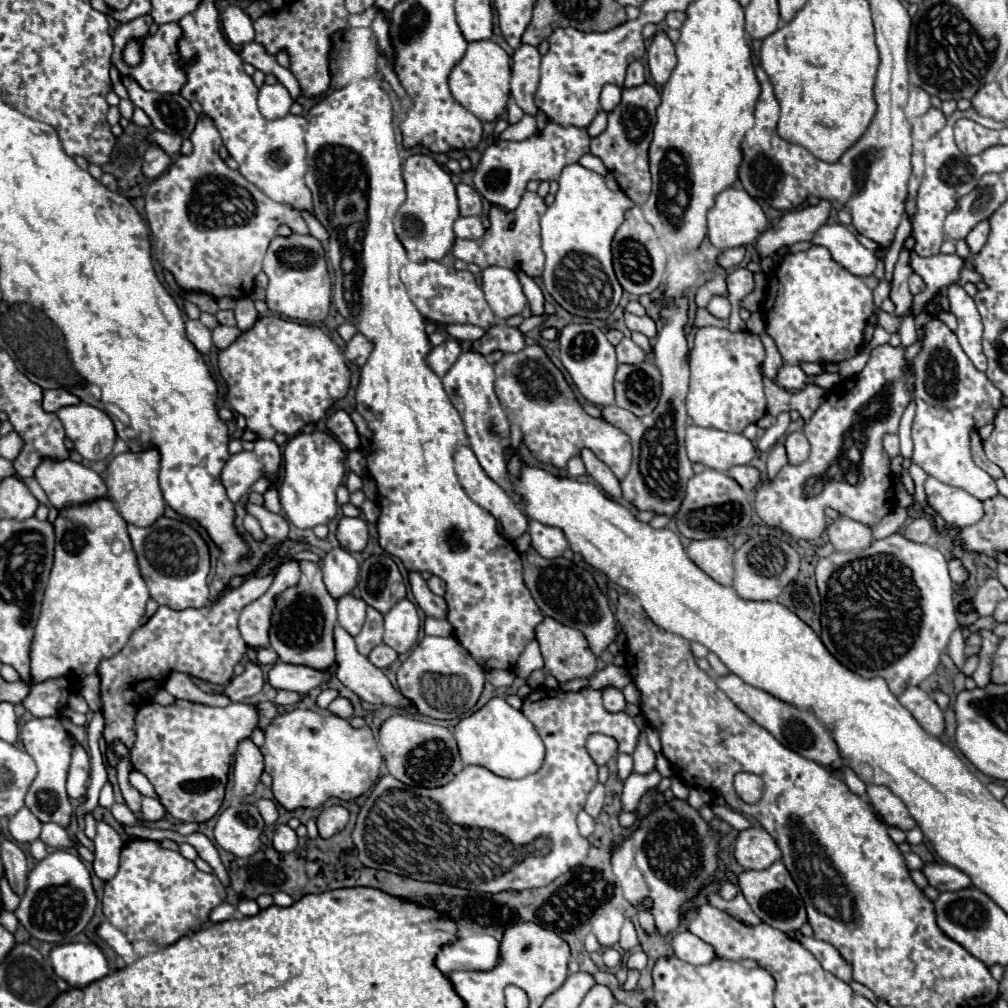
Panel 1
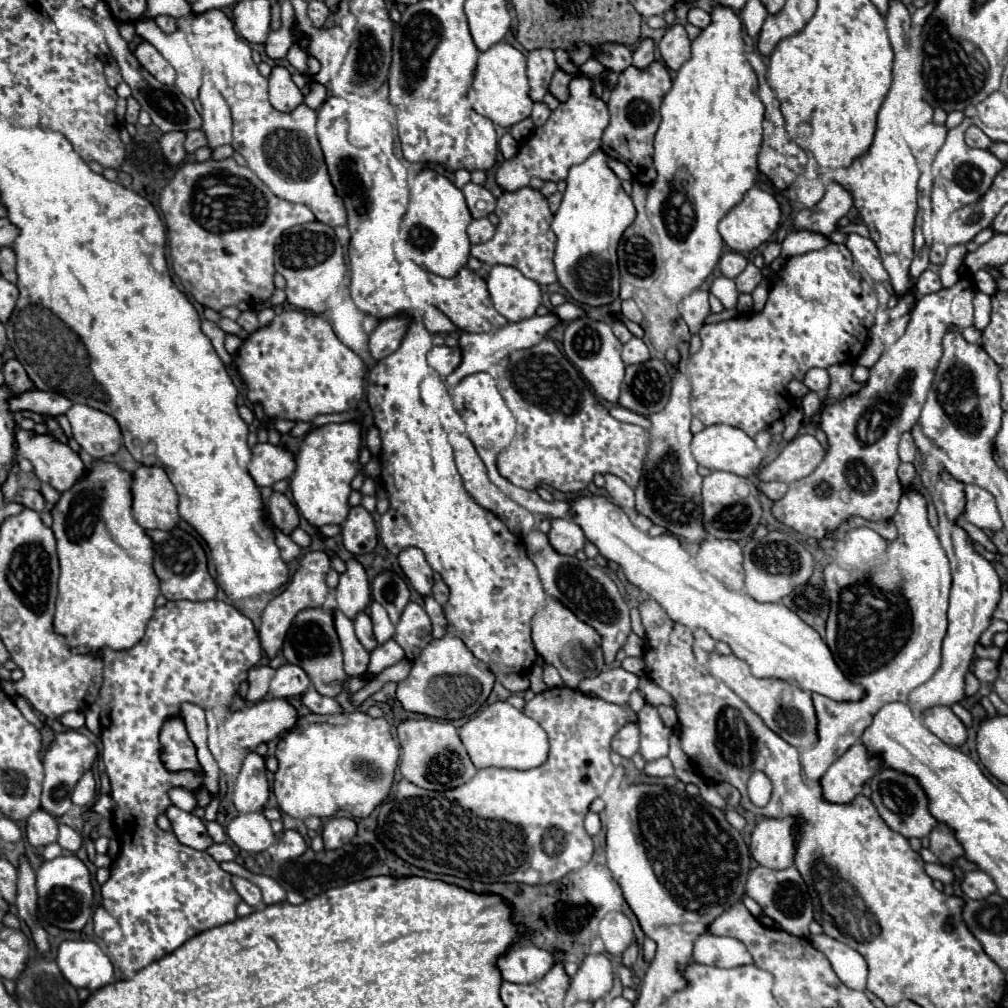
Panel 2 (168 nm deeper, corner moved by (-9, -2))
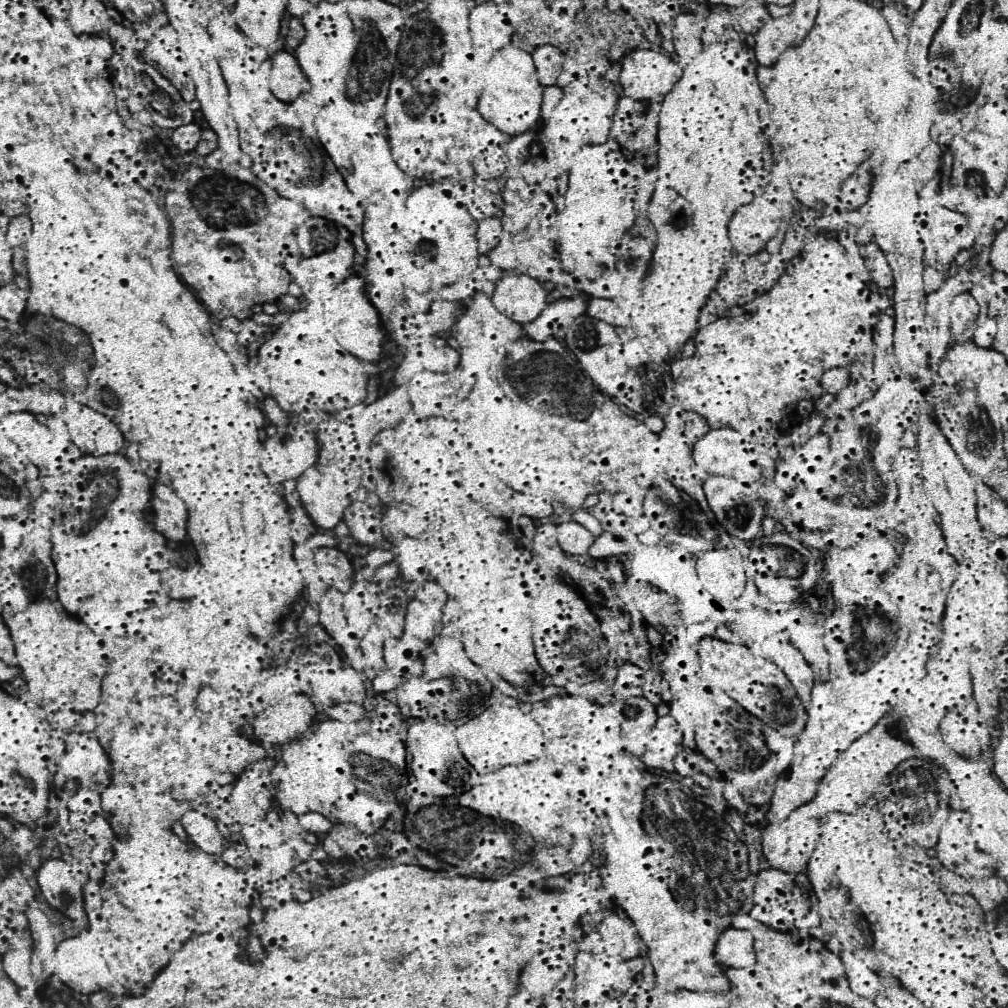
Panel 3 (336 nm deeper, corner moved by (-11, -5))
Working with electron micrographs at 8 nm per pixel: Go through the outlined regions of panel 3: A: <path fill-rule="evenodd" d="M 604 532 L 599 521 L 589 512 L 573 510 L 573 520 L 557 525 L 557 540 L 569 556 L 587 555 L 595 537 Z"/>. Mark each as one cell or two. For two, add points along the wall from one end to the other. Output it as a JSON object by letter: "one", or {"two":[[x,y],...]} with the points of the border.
{"A":{"two":[[572,520],[583,526],[594,537]]}}

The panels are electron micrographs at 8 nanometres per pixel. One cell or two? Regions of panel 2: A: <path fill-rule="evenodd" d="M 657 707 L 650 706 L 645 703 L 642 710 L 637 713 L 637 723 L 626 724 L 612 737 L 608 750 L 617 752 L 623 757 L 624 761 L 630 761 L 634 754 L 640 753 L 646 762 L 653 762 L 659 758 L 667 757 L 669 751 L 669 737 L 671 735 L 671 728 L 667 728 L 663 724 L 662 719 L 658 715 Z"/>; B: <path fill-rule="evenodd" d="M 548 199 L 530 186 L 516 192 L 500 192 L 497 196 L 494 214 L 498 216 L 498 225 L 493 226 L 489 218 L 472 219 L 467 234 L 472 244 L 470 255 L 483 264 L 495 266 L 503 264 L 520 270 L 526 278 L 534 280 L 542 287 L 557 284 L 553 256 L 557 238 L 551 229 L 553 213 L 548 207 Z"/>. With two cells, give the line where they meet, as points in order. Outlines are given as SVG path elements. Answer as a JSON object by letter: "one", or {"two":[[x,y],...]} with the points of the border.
{"A":{"two":[[637,723],[638,738],[639,752]]},"B":{"two":[[495,226],[494,233],[489,239],[472,245]]}}

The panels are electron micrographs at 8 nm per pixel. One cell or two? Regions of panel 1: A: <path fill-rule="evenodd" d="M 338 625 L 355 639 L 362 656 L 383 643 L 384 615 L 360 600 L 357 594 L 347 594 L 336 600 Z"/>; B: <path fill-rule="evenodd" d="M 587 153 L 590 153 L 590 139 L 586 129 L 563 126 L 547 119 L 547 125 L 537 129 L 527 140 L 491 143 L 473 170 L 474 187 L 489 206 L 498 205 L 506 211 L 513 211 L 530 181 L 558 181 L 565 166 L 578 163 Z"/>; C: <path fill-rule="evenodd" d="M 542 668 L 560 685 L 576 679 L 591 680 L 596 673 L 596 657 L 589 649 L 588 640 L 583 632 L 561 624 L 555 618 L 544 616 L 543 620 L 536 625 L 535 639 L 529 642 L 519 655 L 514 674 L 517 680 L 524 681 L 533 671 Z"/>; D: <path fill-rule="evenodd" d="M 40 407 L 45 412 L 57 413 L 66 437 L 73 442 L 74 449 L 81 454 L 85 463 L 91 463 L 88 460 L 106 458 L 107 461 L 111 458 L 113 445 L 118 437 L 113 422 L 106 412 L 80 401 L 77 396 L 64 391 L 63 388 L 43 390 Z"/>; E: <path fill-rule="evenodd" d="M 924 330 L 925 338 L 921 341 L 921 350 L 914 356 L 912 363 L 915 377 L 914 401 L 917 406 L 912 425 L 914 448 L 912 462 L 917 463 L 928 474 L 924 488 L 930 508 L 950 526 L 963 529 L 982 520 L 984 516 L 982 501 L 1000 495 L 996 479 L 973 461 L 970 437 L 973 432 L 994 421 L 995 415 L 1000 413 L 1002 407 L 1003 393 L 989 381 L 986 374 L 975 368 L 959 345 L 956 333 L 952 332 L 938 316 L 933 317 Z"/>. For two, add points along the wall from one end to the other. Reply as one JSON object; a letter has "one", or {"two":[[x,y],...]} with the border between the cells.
{"A":{"two":[[367,605],[361,629],[353,636]]},"B":"one","C":{"two":[[534,640],[538,643],[544,667]]},"D":{"two":[[80,401],[70,405],[63,405],[55,412]]},"E":{"two":[[928,477],[932,476],[949,485],[961,487],[981,501]]}}

